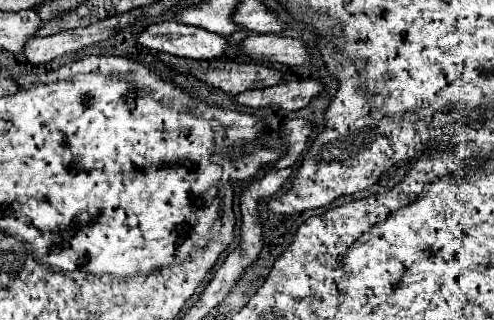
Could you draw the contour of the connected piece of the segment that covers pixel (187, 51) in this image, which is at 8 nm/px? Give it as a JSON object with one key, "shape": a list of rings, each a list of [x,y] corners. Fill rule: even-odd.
{"shape":[[[163,21],[147,27],[137,41],[153,51],[163,51],[189,59],[219,59],[227,49],[227,37],[195,25]]]}

